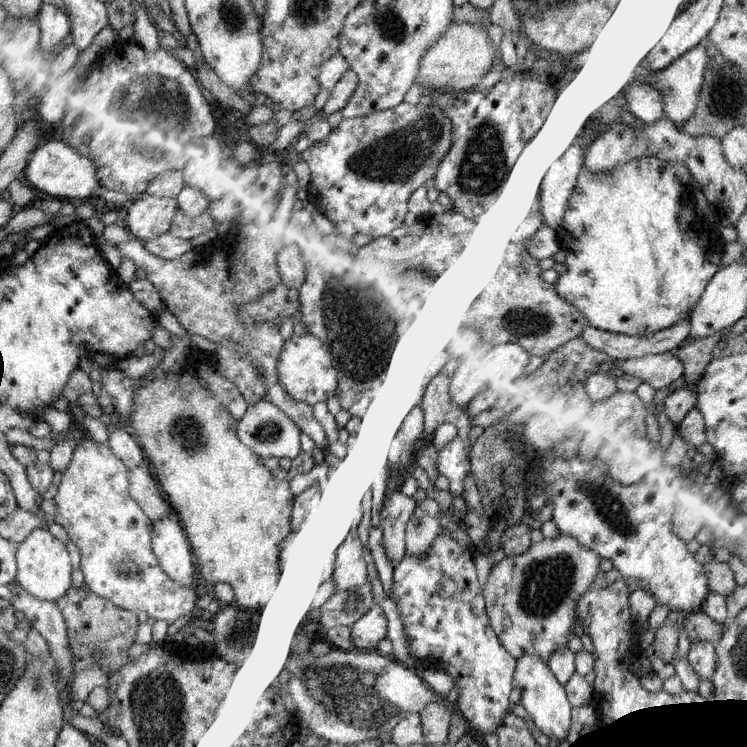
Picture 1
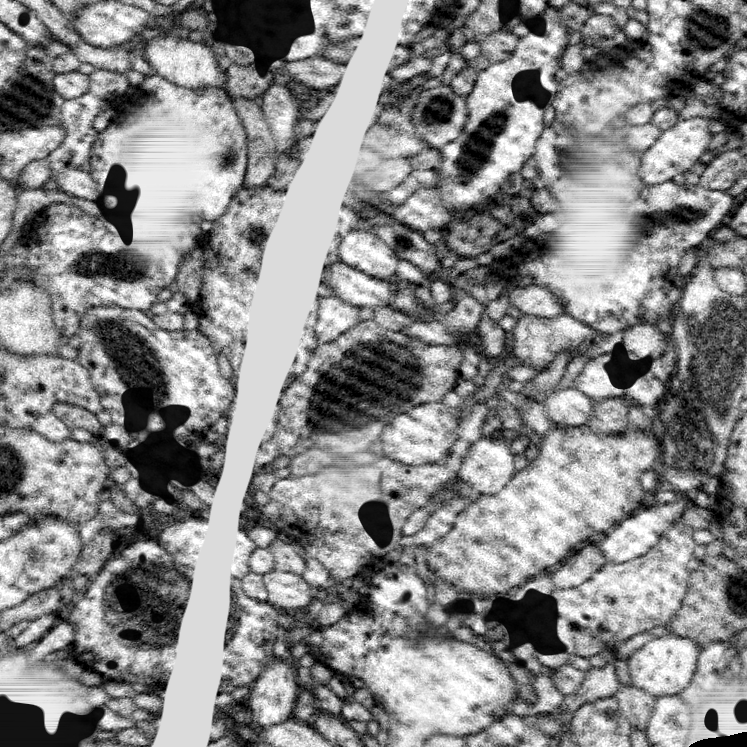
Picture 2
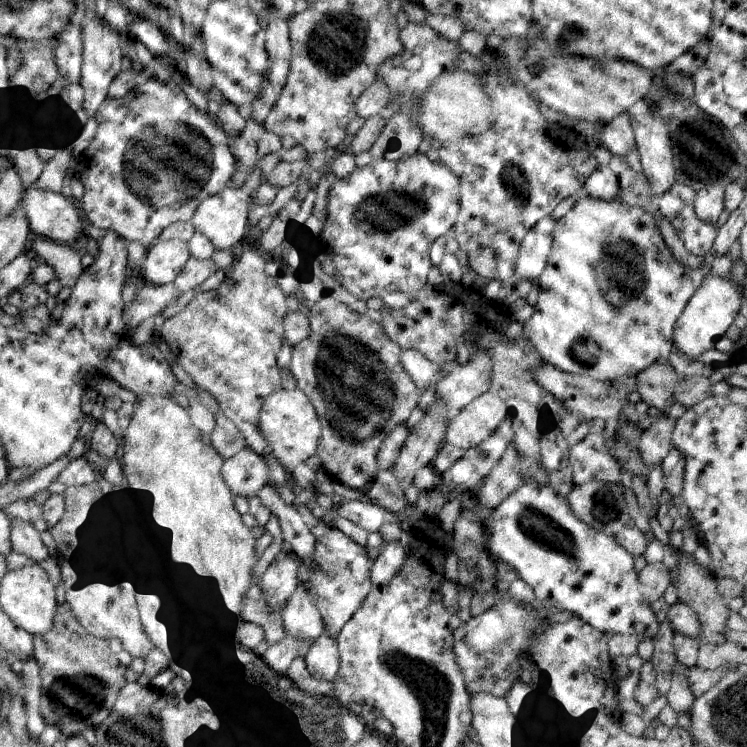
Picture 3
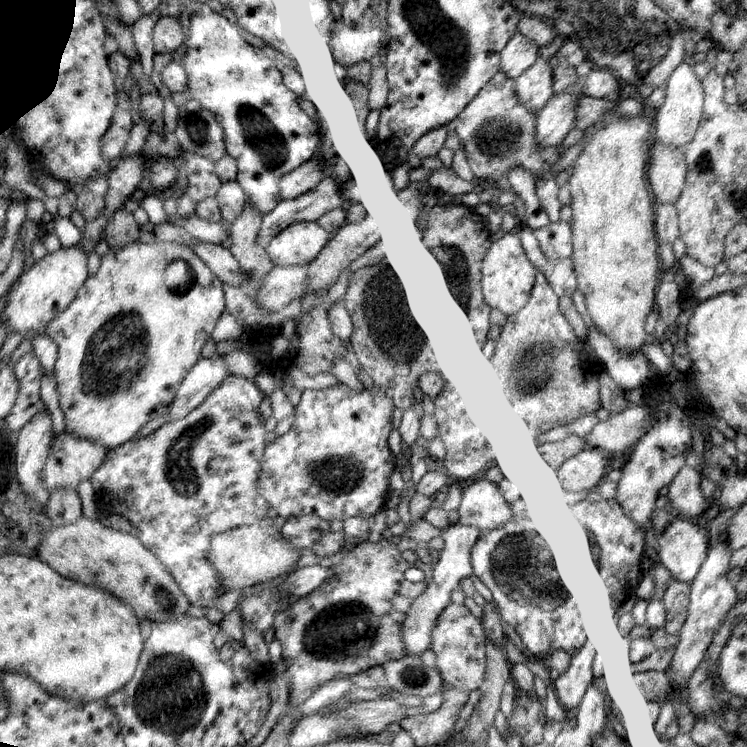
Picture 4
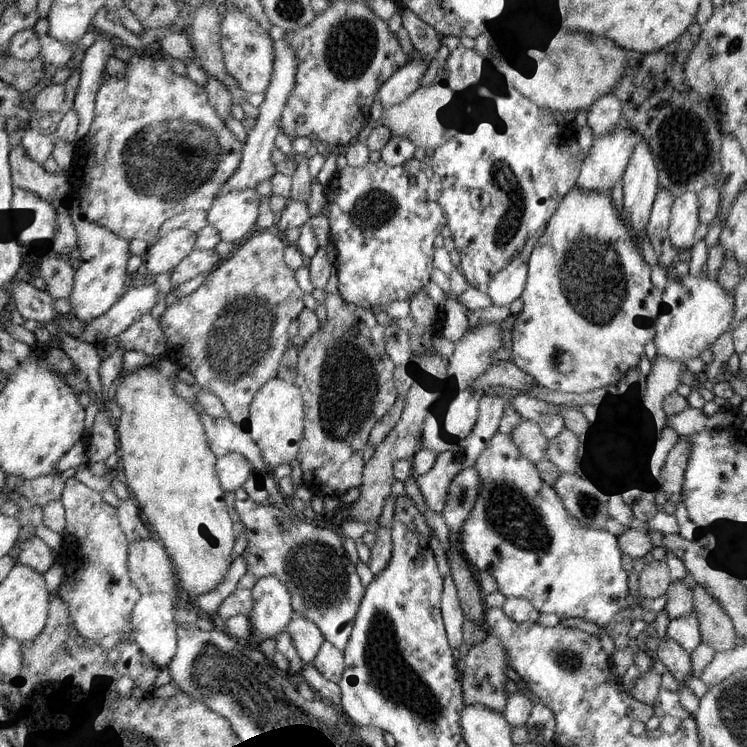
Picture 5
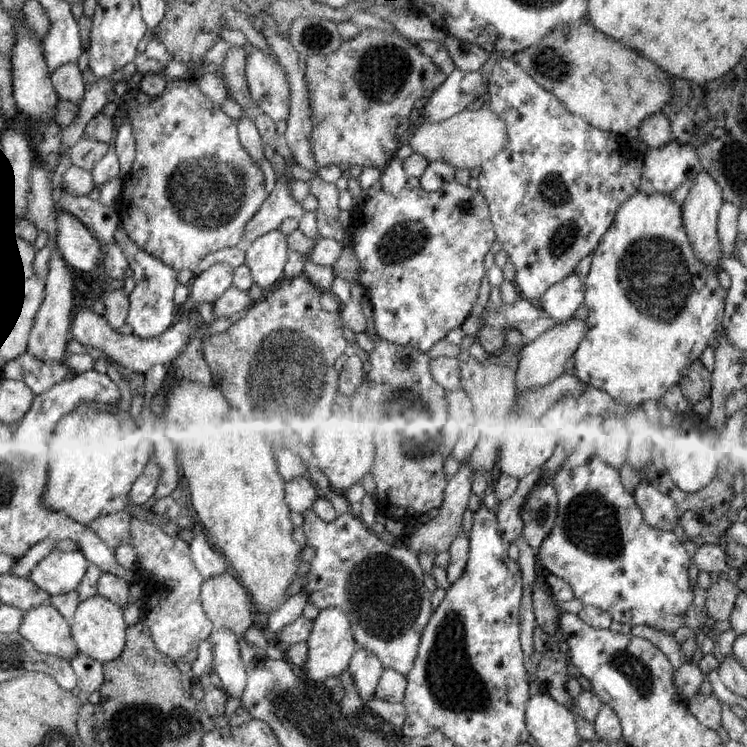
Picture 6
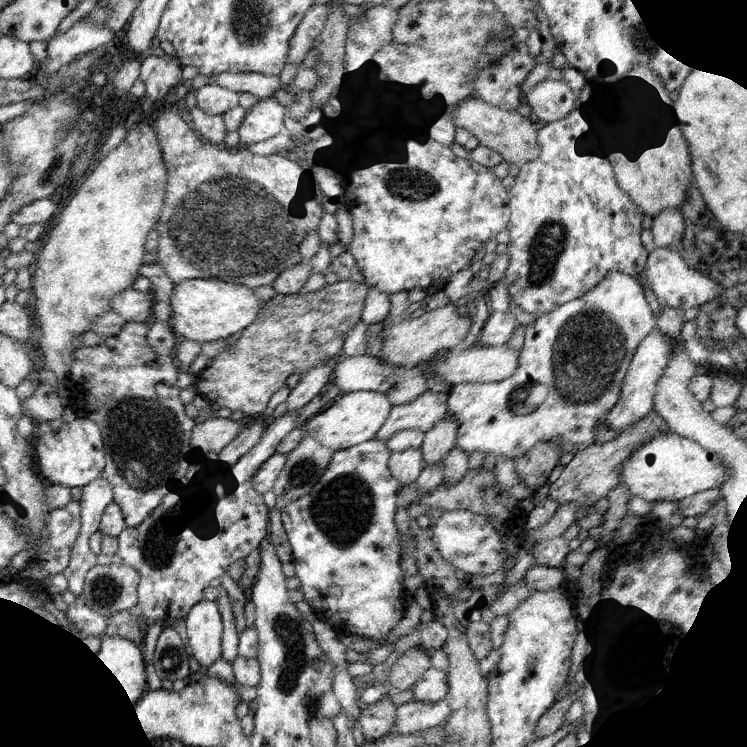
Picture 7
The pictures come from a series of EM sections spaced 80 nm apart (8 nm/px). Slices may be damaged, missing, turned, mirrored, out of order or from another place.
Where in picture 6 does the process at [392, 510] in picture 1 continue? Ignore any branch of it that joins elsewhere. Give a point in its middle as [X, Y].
[380, 587]

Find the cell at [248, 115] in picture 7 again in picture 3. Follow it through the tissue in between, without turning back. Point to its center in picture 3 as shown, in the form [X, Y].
[224, 218]

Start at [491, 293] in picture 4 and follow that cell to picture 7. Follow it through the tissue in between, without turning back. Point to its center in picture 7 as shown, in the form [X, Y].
[212, 311]

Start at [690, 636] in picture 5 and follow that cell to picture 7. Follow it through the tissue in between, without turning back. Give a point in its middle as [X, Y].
[412, 717]

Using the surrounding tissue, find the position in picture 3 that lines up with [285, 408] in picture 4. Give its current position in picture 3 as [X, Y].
[442, 262]

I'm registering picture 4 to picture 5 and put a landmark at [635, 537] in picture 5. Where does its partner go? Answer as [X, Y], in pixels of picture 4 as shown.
[169, 83]

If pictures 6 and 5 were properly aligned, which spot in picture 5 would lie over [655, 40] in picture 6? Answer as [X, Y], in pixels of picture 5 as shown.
[602, 12]

